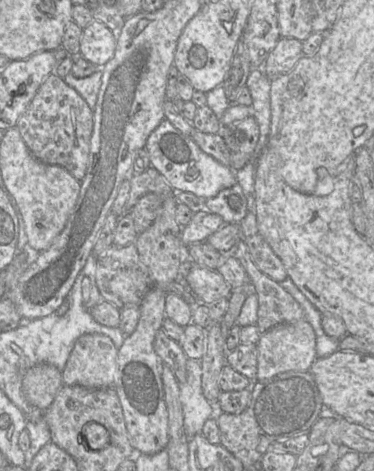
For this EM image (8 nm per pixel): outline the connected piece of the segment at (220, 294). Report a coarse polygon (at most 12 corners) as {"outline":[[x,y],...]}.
{"outline":[[191,266],[185,282],[206,305],[232,287],[217,270]]}

